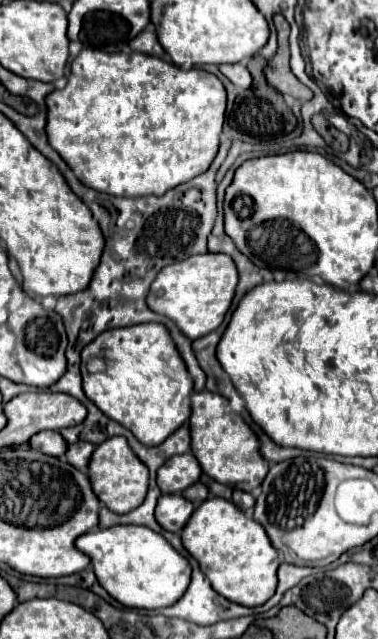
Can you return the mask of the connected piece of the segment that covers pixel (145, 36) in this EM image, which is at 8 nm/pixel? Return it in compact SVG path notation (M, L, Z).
M148 24L148 28L144 28L132 42L130 42L130 48L134 52L142 52L142 54L150 54L150 56L162 56L164 50L162 46L158 44L158 38L156 38L156 32L154 32L154 26Z

